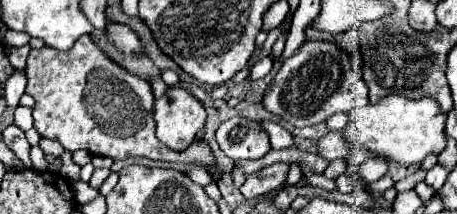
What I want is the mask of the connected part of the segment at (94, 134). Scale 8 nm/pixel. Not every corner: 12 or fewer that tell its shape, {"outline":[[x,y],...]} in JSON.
{"outline":[[89,35],[27,59],[35,129],[67,151],[215,167],[155,137],[149,83]]}

